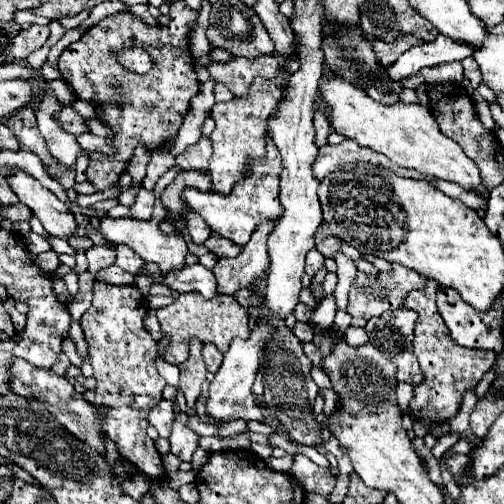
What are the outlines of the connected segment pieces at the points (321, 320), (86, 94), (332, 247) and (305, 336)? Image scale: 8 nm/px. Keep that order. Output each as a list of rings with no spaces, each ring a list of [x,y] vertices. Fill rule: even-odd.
[[[328,295],[320,307],[316,307],[316,311],[312,313],[312,325],[316,329],[322,329],[322,331],[328,331],[332,327],[332,321],[336,317],[336,297],[334,295]]]
[[[174,3],[170,7],[170,23],[166,27],[162,25],[146,25],[142,19],[138,19],[136,15],[130,15],[128,11],[124,13],[114,13],[114,15],[108,15],[106,19],[102,19],[98,25],[94,25],[92,29],[88,29],[76,43],[68,45],[64,49],[64,53],[60,55],[58,59],[58,69],[62,73],[62,79],[66,83],[72,85],[75,95],[84,101],[90,101],[92,105],[96,105],[98,109],[98,117],[114,127],[116,131],[116,137],[114,137],[114,145],[118,149],[118,153],[114,157],[106,157],[106,155],[100,155],[100,153],[90,153],[90,167],[88,167],[88,181],[96,187],[96,191],[104,191],[112,185],[116,185],[118,177],[122,171],[126,171],[130,159],[132,159],[132,153],[138,145],[144,145],[148,149],[158,149],[158,147],[164,147],[168,145],[180,125],[182,125],[182,119],[190,107],[190,99],[198,93],[200,89],[200,83],[198,83],[198,77],[196,77],[196,71],[194,71],[194,59],[190,55],[190,49],[188,49],[188,35],[190,35],[190,29],[194,27],[198,19],[198,13],[192,11],[186,3]],[[124,47],[140,47],[154,59],[154,67],[152,71],[144,73],[144,75],[136,75],[136,73],[128,73],[120,67],[120,63],[114,59],[112,51],[116,49],[124,49]]]
[[[322,225],[316,233],[316,249],[324,255],[324,257],[334,257],[336,251],[340,251],[342,241],[338,237],[332,237],[328,225]]]
[[[296,321],[296,325],[294,325],[294,335],[300,339],[300,341],[312,341],[312,327],[310,327],[310,323],[300,323],[300,321]]]

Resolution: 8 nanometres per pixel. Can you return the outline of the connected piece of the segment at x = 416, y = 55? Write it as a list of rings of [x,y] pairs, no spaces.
[[[438,35],[434,41],[424,43],[420,47],[408,49],[394,65],[390,65],[386,71],[392,81],[400,81],[404,77],[416,75],[422,67],[450,63],[450,61],[462,61],[464,57],[470,57],[474,53],[474,47],[464,41],[454,41],[450,37]]]

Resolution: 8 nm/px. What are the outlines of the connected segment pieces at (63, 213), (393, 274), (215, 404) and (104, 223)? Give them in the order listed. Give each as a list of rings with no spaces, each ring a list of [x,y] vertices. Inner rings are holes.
[[[14,169],[6,181],[16,193],[18,201],[24,203],[42,221],[50,235],[68,239],[76,231],[78,223],[68,207],[54,193],[42,187],[40,181],[36,181],[32,175],[22,169]]]
[[[390,263],[390,273],[380,273],[378,277],[374,275],[368,275],[368,273],[362,273],[358,271],[356,273],[356,279],[354,279],[354,285],[350,289],[350,303],[348,303],[348,313],[352,317],[364,317],[364,319],[372,319],[372,317],[378,317],[380,313],[384,311],[394,311],[398,307],[404,305],[406,297],[410,291],[414,289],[422,289],[426,285],[428,279],[424,279],[420,273],[404,267],[404,265],[398,265],[398,263]]]
[[[262,321],[252,329],[248,341],[232,341],[228,345],[228,351],[224,353],[224,363],[214,375],[210,383],[210,395],[206,399],[206,415],[210,419],[214,421],[236,421],[236,419],[262,421],[264,419],[262,409],[258,407],[252,395],[252,383],[260,367],[260,347],[264,347],[264,341],[268,341],[272,333],[274,333],[272,325],[268,325],[268,321]]]
[[[176,167],[169,169],[154,186],[155,202],[153,215],[150,220],[136,221],[136,219],[112,219],[112,217],[106,217],[100,221],[100,233],[112,243],[112,245],[128,245],[130,249],[134,249],[146,263],[156,263],[160,273],[162,275],[168,275],[176,269],[182,269],[184,267],[184,259],[188,255],[188,245],[184,241],[184,237],[180,237],[178,233],[162,233],[160,231],[159,223],[166,217],[166,210],[161,202],[162,191],[174,180],[177,175]]]

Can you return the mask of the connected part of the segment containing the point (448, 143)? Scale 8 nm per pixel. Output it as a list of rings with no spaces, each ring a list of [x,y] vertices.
[[[324,77],[320,83],[320,99],[322,105],[326,105],[326,109],[330,111],[328,121],[336,133],[354,139],[360,147],[368,147],[376,153],[386,155],[400,167],[416,169],[418,173],[458,183],[464,189],[472,189],[484,199],[488,199],[488,191],[480,179],[480,169],[472,159],[466,157],[466,153],[460,149],[460,145],[456,145],[456,141],[440,133],[436,119],[432,117],[428,107],[420,103],[382,105],[368,97],[364,89],[358,89],[344,79],[328,77]]]

